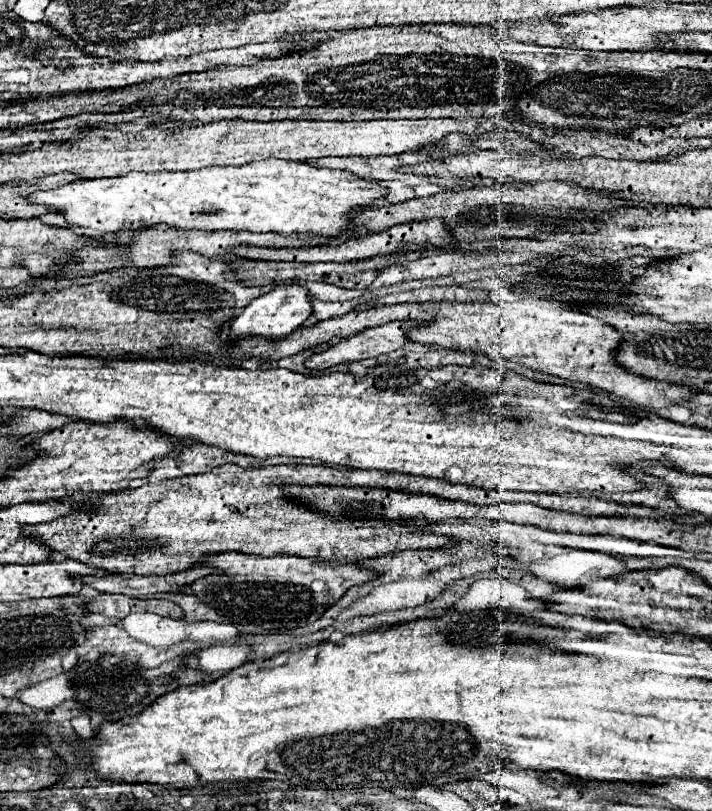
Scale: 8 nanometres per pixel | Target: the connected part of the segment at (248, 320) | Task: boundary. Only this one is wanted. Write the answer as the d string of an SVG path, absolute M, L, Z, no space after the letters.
M297 283L277 285L275 289L253 299L247 307L241 309L241 313L231 321L229 341L235 343L235 341L245 339L245 337L265 337L271 341L285 339L295 329L299 329L307 317L311 317L311 299L309 299L307 289L297 285Z

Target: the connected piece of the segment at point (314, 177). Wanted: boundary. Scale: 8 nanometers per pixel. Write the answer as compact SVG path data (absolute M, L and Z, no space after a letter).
M263 159L241 167L219 165L197 171L157 173L131 171L113 179L81 179L51 191L35 191L25 199L55 209L69 225L103 233L163 223L187 231L307 231L333 237L347 229L347 213L365 209L383 195L385 189L381 185L347 171L319 169L301 161Z

